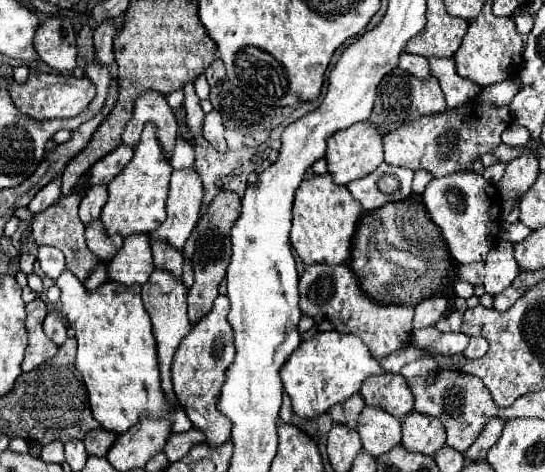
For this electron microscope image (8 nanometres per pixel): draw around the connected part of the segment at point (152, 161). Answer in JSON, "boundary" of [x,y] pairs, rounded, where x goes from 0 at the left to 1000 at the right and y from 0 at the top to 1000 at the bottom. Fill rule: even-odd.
{"boundary":[[[277,261],[262,273],[259,299],[248,311],[244,337],[229,350],[229,358],[196,392],[200,422],[189,439],[185,468],[193,477],[193,489],[200,498],[222,494],[226,502],[251,498],[251,494],[277,494],[284,481],[292,481],[303,464],[303,426],[306,426],[306,388],[317,367],[317,354],[310,341],[299,337],[295,311],[284,299],[284,269]]]}

